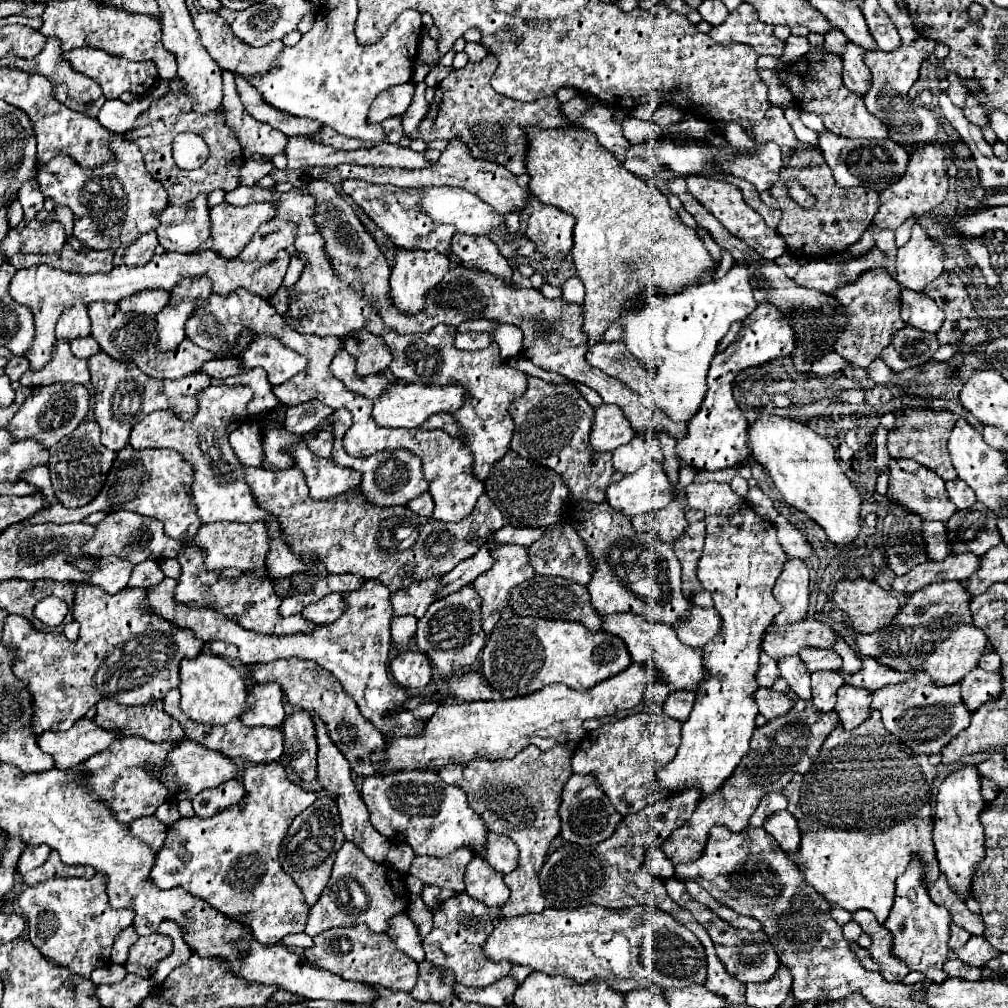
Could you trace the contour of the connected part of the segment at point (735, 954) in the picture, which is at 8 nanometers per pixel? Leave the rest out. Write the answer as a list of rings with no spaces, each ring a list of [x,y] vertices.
[[[670,878],[670,880],[664,882],[664,886],[666,886],[668,896],[670,896],[676,904],[680,904],[682,908],[690,910],[692,916],[696,918],[696,922],[700,922],[700,924],[706,928],[706,932],[710,934],[710,938],[712,938],[712,942],[714,942],[714,946],[716,946],[716,956],[720,958],[720,962],[724,964],[724,968],[726,968],[734,978],[738,978],[738,980],[744,982],[744,984],[748,984],[748,982],[764,982],[764,980],[770,980],[770,978],[778,972],[780,960],[778,960],[778,956],[776,956],[776,952],[774,952],[772,942],[768,942],[768,936],[766,936],[762,930],[760,930],[760,932],[748,932],[748,930],[732,928],[728,922],[724,922],[722,918],[718,918],[712,910],[708,910],[708,908],[702,906],[700,902],[696,902],[696,900],[690,898],[690,896],[684,896],[684,894],[688,894],[688,892],[686,892],[682,880]]]

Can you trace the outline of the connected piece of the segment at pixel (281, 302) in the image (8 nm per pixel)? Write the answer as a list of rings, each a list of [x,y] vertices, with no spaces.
[[[280,286],[272,296],[270,296],[270,304],[276,308],[276,312],[280,316],[284,316],[288,312],[288,292],[284,286]]]

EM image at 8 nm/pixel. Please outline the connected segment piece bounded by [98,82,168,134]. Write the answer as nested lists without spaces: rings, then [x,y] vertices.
[[[158,82],[158,86],[144,98],[124,104],[120,100],[106,100],[106,104],[100,108],[98,122],[116,134],[126,134],[132,128],[132,122],[152,104],[152,100],[162,98],[164,90],[168,90],[168,82]]]

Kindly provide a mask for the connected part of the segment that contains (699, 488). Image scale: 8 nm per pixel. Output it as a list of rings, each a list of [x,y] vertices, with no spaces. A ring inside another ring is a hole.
[[[692,482],[686,486],[686,496],[690,508],[706,512],[706,544],[696,574],[702,588],[714,598],[722,628],[720,636],[714,636],[704,646],[704,668],[708,678],[696,686],[692,714],[682,724],[682,744],[676,758],[658,772],[658,782],[676,794],[700,786],[702,796],[708,796],[724,784],[748,752],[748,742],[756,728],[754,720],[758,716],[754,692],[758,690],[756,672],[760,638],[774,616],[782,612],[780,602],[772,596],[772,588],[788,556],[776,538],[774,524],[760,518],[730,484]]]

